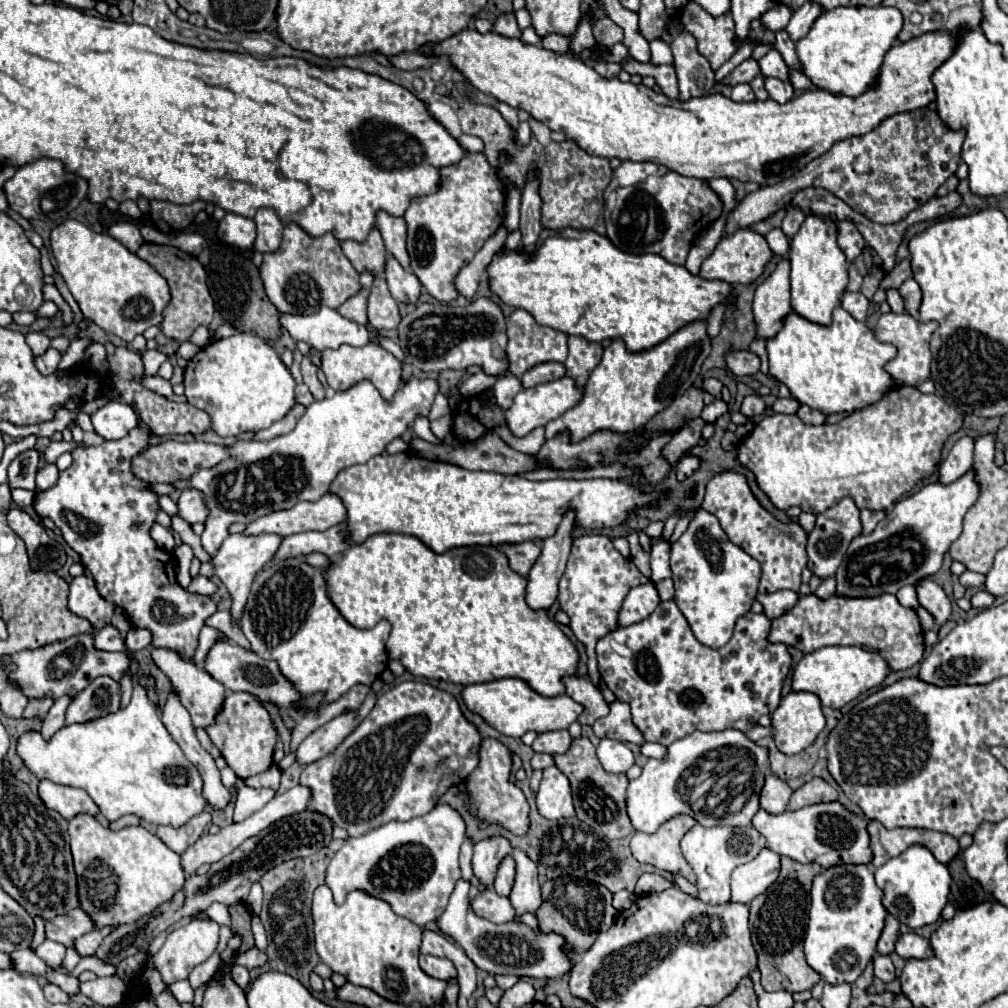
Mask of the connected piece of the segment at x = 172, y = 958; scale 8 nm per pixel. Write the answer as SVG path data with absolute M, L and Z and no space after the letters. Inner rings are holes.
M191 920L189 924L173 930L167 936L161 950L153 956L153 966L159 970L163 982L169 986L173 982L185 980L195 966L205 962L215 952L217 942L219 942L219 924L217 922L213 922L213 920Z

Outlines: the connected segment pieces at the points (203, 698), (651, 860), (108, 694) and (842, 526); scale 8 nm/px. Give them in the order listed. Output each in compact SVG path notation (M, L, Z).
M153 648L151 654L153 654L155 664L169 676L175 692L179 692L183 706L191 714L193 726L195 728L207 728L207 726L215 724L217 714L221 712L221 706L223 706L223 700L225 700L225 686L221 682L217 682L209 672L197 668L193 662L179 660L179 656L175 656L175 652L163 652L163 648Z
M675 816L667 824L663 824L655 834L633 834L631 852L639 862L651 864L659 870L667 870L671 874L681 874L691 884L695 884L695 874L679 848L681 838L693 826L695 820L691 820L689 816Z
M109 676L95 678L83 692L79 692L65 712L65 726L85 724L119 710L121 686Z
M843 498L839 504L831 506L829 510L817 514L817 522L815 522L815 528L809 532L809 538L807 538L807 556L809 556L809 570L819 576L819 578L829 578L837 572L851 540L855 536L861 534L861 520L859 520L859 508L855 506L853 500L847 500Z

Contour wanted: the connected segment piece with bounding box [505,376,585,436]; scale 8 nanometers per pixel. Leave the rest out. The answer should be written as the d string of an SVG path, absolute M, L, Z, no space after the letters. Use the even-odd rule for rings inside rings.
M563 376L563 378L547 382L547 384L539 384L539 386L533 386L533 388L523 388L515 396L513 406L509 410L505 410L507 424L509 424L509 428L515 436L527 436L533 428L545 426L547 422L559 418L563 412L575 408L581 402L583 392L585 392L583 386L577 386L577 382L569 376Z

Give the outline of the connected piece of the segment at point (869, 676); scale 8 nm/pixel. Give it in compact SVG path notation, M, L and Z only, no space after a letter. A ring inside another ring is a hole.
M827 646L805 654L793 672L795 692L813 692L821 698L823 706L841 708L847 702L867 694L869 690L883 684L889 674L889 664L877 652L867 652L857 646Z

